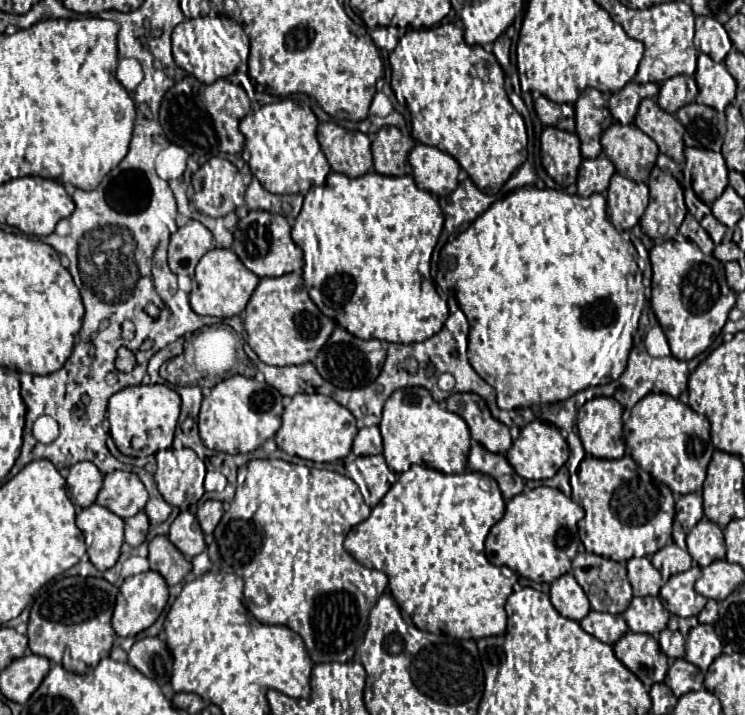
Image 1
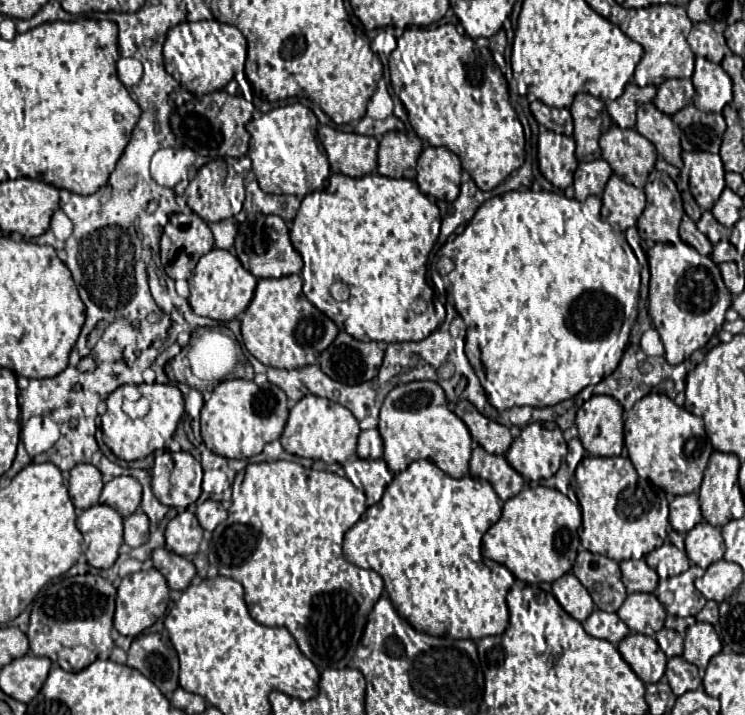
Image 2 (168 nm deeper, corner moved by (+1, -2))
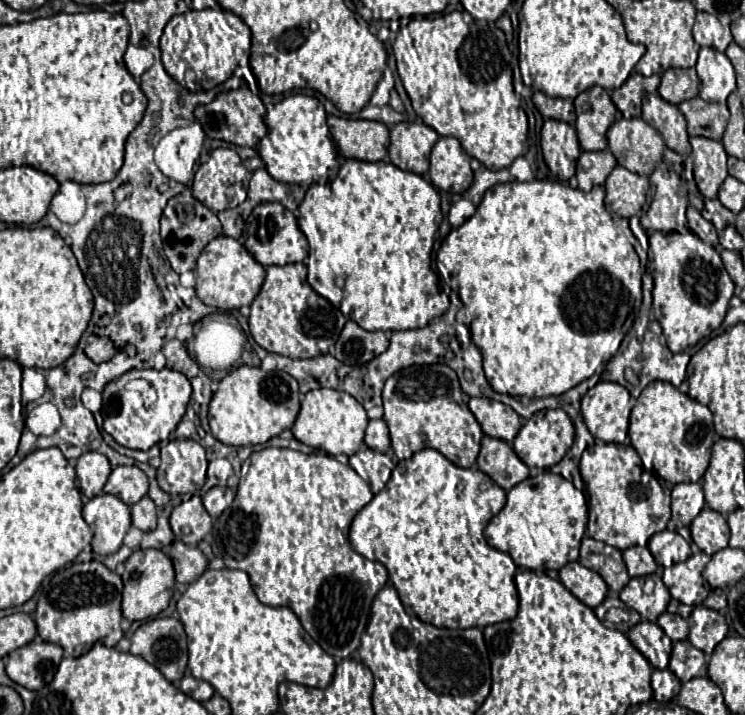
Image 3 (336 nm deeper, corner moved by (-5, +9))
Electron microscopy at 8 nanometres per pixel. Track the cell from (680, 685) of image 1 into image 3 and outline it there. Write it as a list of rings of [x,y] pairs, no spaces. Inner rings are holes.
[[[689,640],[675,642],[673,652],[671,652],[671,660],[669,660],[669,670],[681,682],[687,682],[697,676],[705,676],[707,674],[705,654],[699,652],[695,646],[691,646]]]

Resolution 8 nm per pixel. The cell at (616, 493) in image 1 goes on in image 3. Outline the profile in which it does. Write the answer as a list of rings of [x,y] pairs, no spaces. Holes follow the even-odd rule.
[[[579,415],[574,419],[575,445],[583,451],[579,470],[583,476],[589,511],[587,534],[599,542],[625,550],[629,546],[647,546],[649,538],[665,530],[671,518],[671,496],[659,480],[641,480],[641,458],[631,445],[605,443],[595,439]]]

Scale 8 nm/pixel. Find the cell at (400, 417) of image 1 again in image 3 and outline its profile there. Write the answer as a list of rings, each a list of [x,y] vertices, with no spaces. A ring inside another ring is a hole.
[[[445,364],[411,366],[395,372],[383,388],[383,420],[391,432],[391,446],[399,460],[411,458],[423,448],[439,450],[461,468],[471,468],[479,454],[483,430],[463,400],[457,374]]]

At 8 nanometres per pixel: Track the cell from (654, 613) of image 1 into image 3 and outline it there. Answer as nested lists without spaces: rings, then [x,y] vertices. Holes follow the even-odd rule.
[[[655,572],[645,578],[631,578],[619,592],[619,598],[629,608],[637,610],[641,618],[655,622],[667,610],[671,594],[661,580],[661,572]]]

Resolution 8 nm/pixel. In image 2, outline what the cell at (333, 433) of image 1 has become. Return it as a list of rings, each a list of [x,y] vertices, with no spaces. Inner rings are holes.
[[[305,395],[291,407],[285,431],[281,433],[279,441],[287,453],[315,461],[321,459],[325,463],[345,463],[355,453],[359,431],[359,423],[349,409],[317,395]]]

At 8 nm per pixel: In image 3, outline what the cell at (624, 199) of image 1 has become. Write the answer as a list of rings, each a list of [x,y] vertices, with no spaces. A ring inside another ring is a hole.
[[[615,166],[609,178],[605,180],[605,190],[607,190],[605,196],[607,210],[609,212],[613,210],[623,218],[631,218],[633,214],[639,214],[645,204],[649,178],[633,174],[623,166]]]

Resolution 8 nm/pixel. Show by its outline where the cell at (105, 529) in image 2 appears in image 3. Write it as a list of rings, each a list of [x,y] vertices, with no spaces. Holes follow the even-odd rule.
[[[99,494],[95,498],[91,498],[85,506],[83,506],[83,518],[89,522],[89,526],[93,528],[93,542],[91,548],[95,554],[113,554],[121,548],[123,544],[123,536],[127,534],[127,530],[131,528],[131,514],[129,514],[129,506],[123,504],[117,496],[113,494]]]

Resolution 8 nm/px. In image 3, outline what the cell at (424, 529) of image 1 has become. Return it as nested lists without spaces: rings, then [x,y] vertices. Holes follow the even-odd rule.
[[[425,448],[425,450],[419,450],[415,452],[409,460],[403,460],[399,462],[393,472],[391,472],[391,478],[389,482],[385,484],[385,488],[373,496],[373,500],[369,504],[365,504],[357,516],[353,518],[351,522],[351,530],[349,530],[349,542],[351,546],[359,552],[362,556],[369,560],[379,560],[387,572],[389,572],[389,580],[392,585],[395,586],[395,590],[399,592],[399,597],[403,605],[410,606],[411,610],[415,612],[416,616],[419,616],[419,620],[423,622],[429,622],[437,628],[485,628],[489,624],[497,624],[497,622],[505,622],[505,620],[511,620],[517,616],[517,606],[519,606],[519,598],[517,598],[517,588],[515,588],[515,572],[517,572],[517,566],[513,564],[511,556],[505,554],[505,552],[499,552],[497,548],[489,546],[485,536],[483,536],[483,530],[487,526],[487,522],[493,518],[493,512],[491,510],[501,510],[505,506],[505,490],[499,488],[485,472],[481,470],[473,470],[473,468],[459,468],[455,466],[453,462],[449,462],[441,452],[435,452],[433,448]]]

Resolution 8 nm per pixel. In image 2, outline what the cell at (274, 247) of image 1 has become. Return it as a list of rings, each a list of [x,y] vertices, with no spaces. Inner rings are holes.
[[[253,215],[257,219],[247,219],[239,225],[239,233],[235,239],[235,251],[243,267],[253,273],[257,279],[261,277],[285,277],[301,271],[301,255],[293,249],[289,241],[289,229],[279,215]]]

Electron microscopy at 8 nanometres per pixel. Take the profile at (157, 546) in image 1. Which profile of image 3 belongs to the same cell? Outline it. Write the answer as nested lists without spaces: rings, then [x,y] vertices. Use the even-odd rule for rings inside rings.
[[[181,540],[173,542],[169,556],[175,566],[175,578],[181,584],[195,582],[207,568],[207,556],[197,546],[183,544]]]

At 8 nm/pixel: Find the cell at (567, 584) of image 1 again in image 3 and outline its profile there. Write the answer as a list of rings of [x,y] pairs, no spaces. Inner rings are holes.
[[[579,562],[565,564],[559,570],[559,580],[565,584],[565,588],[573,596],[577,596],[589,608],[599,606],[605,600],[607,592],[609,592],[605,580],[597,572],[581,566]]]

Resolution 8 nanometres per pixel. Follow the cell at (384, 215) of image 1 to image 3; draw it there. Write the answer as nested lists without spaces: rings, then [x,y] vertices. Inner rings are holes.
[[[347,160],[337,178],[329,184],[313,184],[303,202],[299,204],[299,228],[301,232],[307,236],[309,240],[309,256],[305,262],[309,274],[307,274],[307,282],[311,284],[311,288],[321,294],[323,298],[327,298],[333,306],[337,306],[349,320],[357,322],[361,328],[365,330],[411,330],[411,328],[423,328],[427,326],[433,318],[443,316],[443,312],[449,308],[449,298],[447,294],[439,288],[439,278],[437,274],[431,270],[431,250],[433,250],[433,238],[435,232],[444,220],[444,215],[441,214],[441,206],[439,206],[439,194],[437,190],[419,174],[413,172],[405,172],[399,170],[397,166],[393,166],[391,162],[363,162],[363,160]]]

